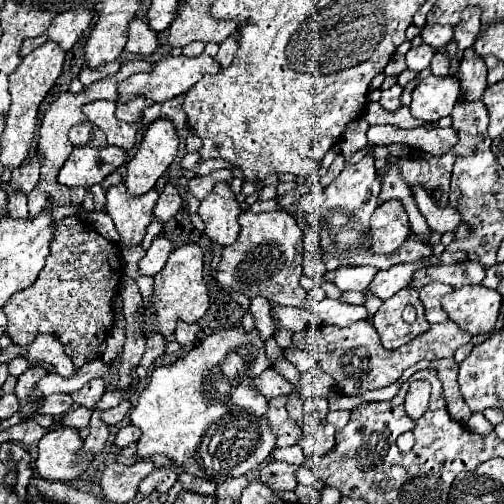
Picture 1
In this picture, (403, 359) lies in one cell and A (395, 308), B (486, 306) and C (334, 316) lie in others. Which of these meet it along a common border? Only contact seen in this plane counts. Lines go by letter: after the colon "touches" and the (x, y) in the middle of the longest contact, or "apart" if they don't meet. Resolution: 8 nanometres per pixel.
A: touches (399, 346)
B: touches (460, 327)
C: touches (345, 326)

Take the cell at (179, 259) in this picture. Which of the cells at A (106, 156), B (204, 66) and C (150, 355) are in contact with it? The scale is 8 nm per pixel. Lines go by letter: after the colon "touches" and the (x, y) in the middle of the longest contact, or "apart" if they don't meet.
A: apart
B: apart
C: touches (160, 333)

